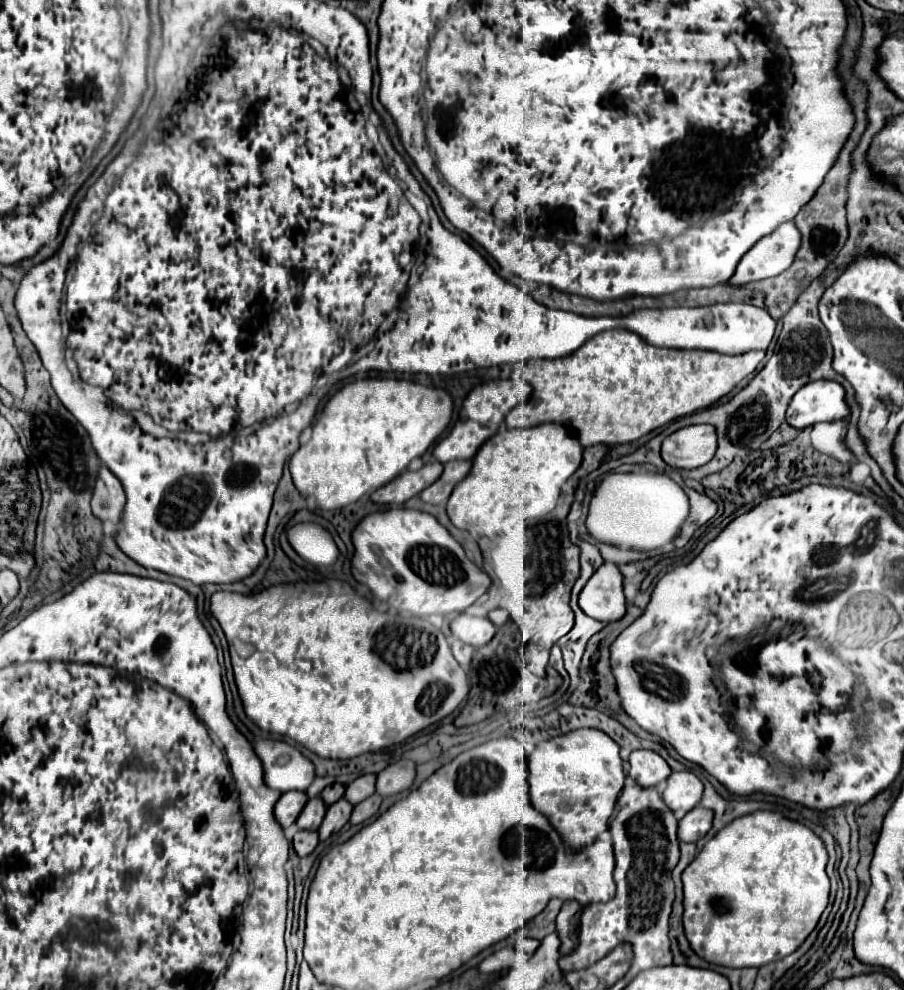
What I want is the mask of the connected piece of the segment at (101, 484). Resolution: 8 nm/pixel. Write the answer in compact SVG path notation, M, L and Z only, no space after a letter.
M105 466L101 468L101 474L97 478L91 506L93 506L93 514L99 520L109 520L115 526L119 524L125 506L125 492L121 482Z

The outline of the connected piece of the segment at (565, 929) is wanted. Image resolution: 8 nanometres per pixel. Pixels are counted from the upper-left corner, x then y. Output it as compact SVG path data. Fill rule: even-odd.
M573 900L563 902L563 908L557 916L557 930L555 930L559 934L559 940L561 940L559 956L567 956L577 948L577 944L579 944L577 930L579 930L581 912L583 912L583 906L577 900L575 902Z

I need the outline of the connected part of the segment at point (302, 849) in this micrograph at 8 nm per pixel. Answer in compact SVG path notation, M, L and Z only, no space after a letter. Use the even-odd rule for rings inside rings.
M299 830L295 836L293 836L293 848L299 856L307 856L315 850L319 838L317 838L317 832L315 830Z

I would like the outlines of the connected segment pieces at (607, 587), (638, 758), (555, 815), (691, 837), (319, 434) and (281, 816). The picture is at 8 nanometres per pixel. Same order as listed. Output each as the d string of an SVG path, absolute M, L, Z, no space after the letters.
M605 562L585 584L579 594L581 610L607 624L625 616L625 596L623 596L623 574L617 564Z
M633 750L629 756L629 776L639 784L639 786L657 786L663 782L669 774L671 768L669 764L653 750Z
M579 728L569 734L541 742L529 756L531 804L561 834L569 850L593 844L607 830L617 796L623 788L625 772L619 746L605 732Z
M695 806L679 820L679 832L677 832L679 840L681 842L697 842L711 830L711 820L713 820L713 810Z
M365 377L349 382L327 400L319 420L313 426L311 440L291 456L289 470L293 482L303 496L315 496L319 508L343 508L385 486L399 476L413 458L423 456L425 450L443 434L451 422L451 416L453 398L443 388L423 386L399 378Z
M285 792L275 804L277 822L283 828L289 828L297 820L297 816L301 814L305 802L307 802L307 794L305 792Z

